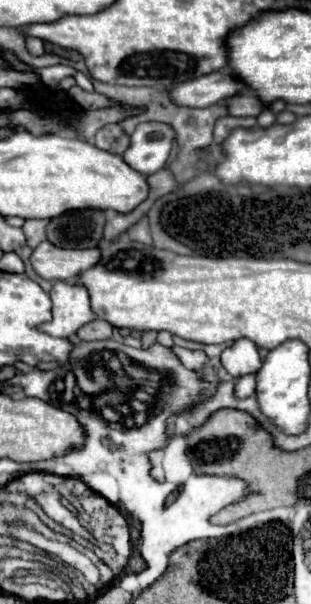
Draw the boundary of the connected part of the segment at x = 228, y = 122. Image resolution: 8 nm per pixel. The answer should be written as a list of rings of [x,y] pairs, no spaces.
[[[222,116],[218,118],[216,126],[214,126],[214,142],[222,144],[224,136],[228,136],[228,132],[232,132],[232,128],[254,128],[256,126],[256,118],[248,116],[248,118],[236,118],[236,116]]]

